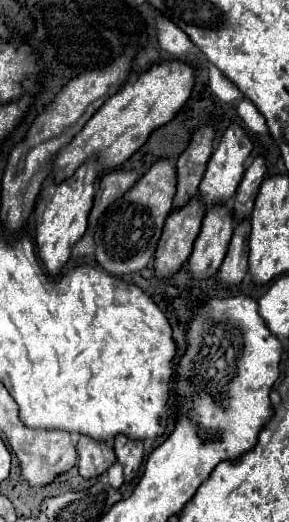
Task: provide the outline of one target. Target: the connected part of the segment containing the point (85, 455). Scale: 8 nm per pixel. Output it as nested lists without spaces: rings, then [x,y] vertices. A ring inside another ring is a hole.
[[[78,434],[78,470],[84,478],[98,478],[104,474],[116,460],[110,442],[96,442],[94,438]]]

